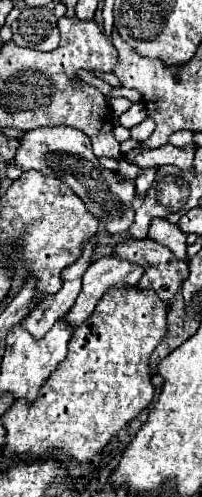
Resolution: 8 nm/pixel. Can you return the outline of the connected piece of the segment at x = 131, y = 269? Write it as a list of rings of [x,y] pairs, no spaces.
[[[105,256],[95,260],[87,274],[83,276],[83,288],[79,298],[75,300],[75,306],[67,312],[67,322],[75,328],[79,324],[83,324],[91,312],[95,310],[97,302],[101,300],[101,296],[111,288],[111,286],[125,286],[125,284],[137,284],[143,276],[143,268],[139,264],[133,264],[129,260],[119,262],[117,256]]]

